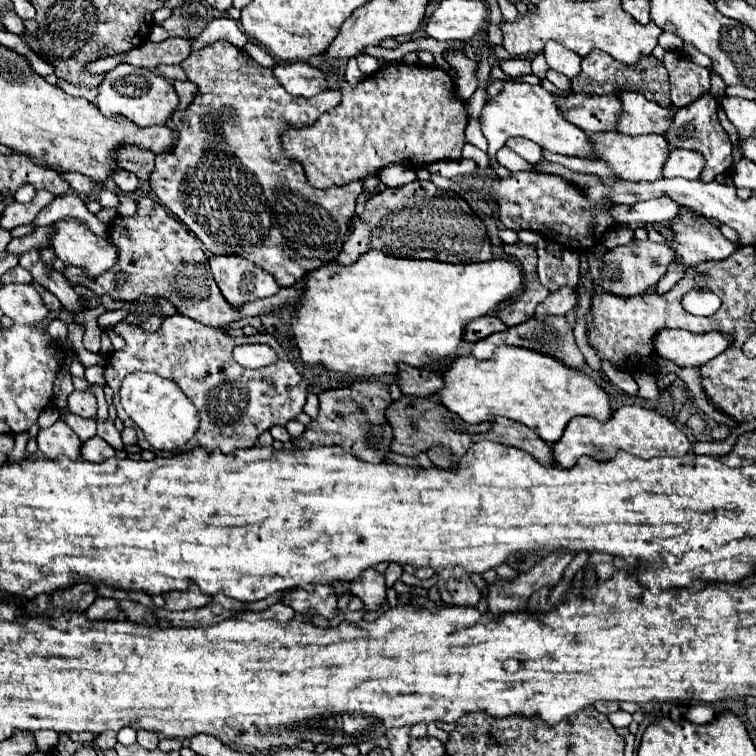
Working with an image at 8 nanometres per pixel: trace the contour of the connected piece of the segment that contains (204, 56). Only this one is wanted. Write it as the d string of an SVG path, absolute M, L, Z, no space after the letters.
M215 42L213 46L207 46L207 48L201 48L197 52L191 52L183 62L181 62L181 68L185 70L187 78L191 82L197 84L197 96L195 100L191 102L191 106L185 110L185 112L177 112L173 114L173 122L177 126L177 132L179 132L179 142L175 144L171 156L161 156L155 160L155 170L151 174L151 190L157 194L157 198L203 242L205 250L211 252L211 254L235 254L235 256L243 256L247 260L251 260L253 264L259 264L261 268L265 268L267 272L271 272L277 282L281 286L291 286L295 282L299 282L307 272L311 270L317 270L321 268L323 264L329 264L331 260L335 260L335 256L341 252L341 246L345 242L345 234L347 234L347 222L349 218L355 214L355 200L357 196L361 194L361 188L363 188L363 182L357 180L357 182L351 182L347 184L345 188L329 188L329 190L317 190L317 188L311 188L307 178L305 178L305 172L303 172L303 166L291 158L285 156L283 148L281 148L281 140L279 140L279 134L287 128L287 126L305 126L305 124L313 124L321 112L325 112L327 108L333 108L339 104L341 100L341 94L337 90L327 90L327 92L321 92L313 98L303 98L303 96L291 96L273 76L271 76L271 70L269 68L263 68L259 66L247 52L235 48L233 44L227 44L227 42Z

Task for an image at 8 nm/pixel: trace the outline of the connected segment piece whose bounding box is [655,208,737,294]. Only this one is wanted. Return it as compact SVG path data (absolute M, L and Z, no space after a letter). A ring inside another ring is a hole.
M681 208L679 216L677 216L677 222L673 224L671 230L673 230L673 238L675 238L675 246L673 246L673 250L675 250L675 262L669 264L667 274L659 280L659 284L655 288L655 292L659 292L659 294L667 294L669 288L673 288L683 278L683 274L685 274L685 270L689 266L695 266L695 264L705 262L705 260L723 260L723 258L731 256L731 252L735 252L735 248L737 248L737 244L731 244L719 232L719 228L715 228L715 226L709 224L707 218L691 214L691 210L687 210L687 208Z

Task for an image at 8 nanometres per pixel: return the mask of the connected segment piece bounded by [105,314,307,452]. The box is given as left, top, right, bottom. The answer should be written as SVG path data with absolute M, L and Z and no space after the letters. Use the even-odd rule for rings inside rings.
M179 314L163 320L159 332L143 332L143 328L125 320L105 332L113 332L125 340L125 348L115 350L105 364L105 384L113 390L113 406L125 426L133 426L135 422L119 404L119 386L127 374L137 370L175 380L199 408L201 426L189 448L203 446L209 450L219 448L221 452L253 448L261 432L271 426L285 426L303 412L307 384L271 334L233 338L223 328L211 328ZM239 344L269 344L279 354L279 360L261 370L243 368L233 360L233 348Z

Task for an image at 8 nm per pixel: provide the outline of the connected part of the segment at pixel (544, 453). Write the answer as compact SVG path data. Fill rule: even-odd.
M497 416L491 422L491 430L487 434L483 434L483 438L491 438L493 442L499 442L499 444L505 444L505 446L521 448L521 450L529 452L539 464L553 466L549 444L543 442L531 428L527 428L519 422Z

